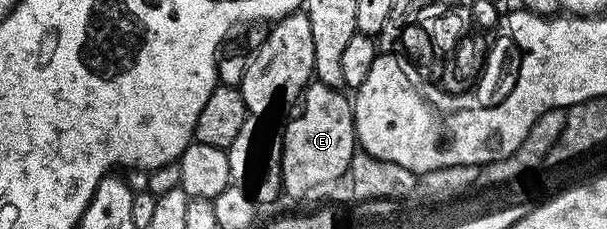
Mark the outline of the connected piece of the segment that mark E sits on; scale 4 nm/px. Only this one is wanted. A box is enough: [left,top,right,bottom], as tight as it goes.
[281,80,355,199]

